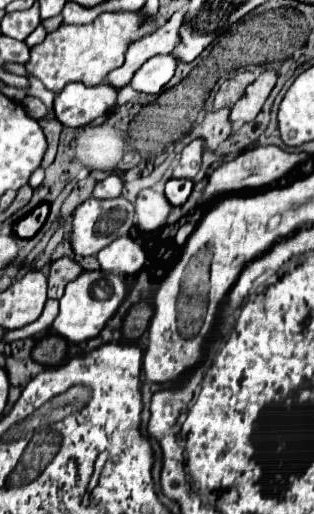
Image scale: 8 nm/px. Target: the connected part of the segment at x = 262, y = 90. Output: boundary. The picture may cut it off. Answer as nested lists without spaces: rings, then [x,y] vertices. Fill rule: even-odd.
[[[266,70],[262,72],[248,88],[246,88],[246,94],[232,106],[232,112],[230,112],[230,122],[232,124],[248,124],[252,122],[258,112],[262,110],[270,90],[274,88],[276,84],[276,72],[274,70]]]

